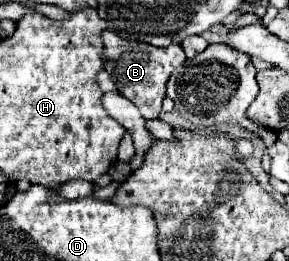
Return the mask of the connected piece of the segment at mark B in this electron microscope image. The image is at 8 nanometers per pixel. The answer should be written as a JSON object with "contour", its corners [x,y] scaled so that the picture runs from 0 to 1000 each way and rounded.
{"contour":[[[381,111],[353,119],[353,165],[360,165],[360,264],[381,280],[401,349],[450,379],[484,418],[498,456],[547,456],[561,425],[561,379],[574,372],[574,318],[595,272],[644,234],[630,180],[609,165],[581,180],[526,180],[512,165],[422,149],[394,134]]]}

